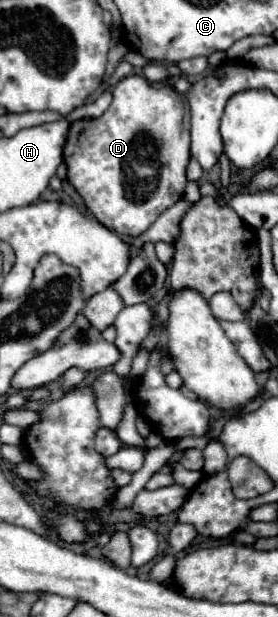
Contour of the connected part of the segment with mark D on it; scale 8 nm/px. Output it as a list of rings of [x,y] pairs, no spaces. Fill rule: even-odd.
[[[127,75],[113,87],[113,103],[101,117],[71,123],[65,145],[67,177],[97,221],[111,231],[119,231],[119,235],[137,237],[151,227],[165,209],[183,199],[187,185],[185,169],[189,163],[187,115],[189,105],[185,97],[173,87],[165,85],[155,89],[143,77]]]

